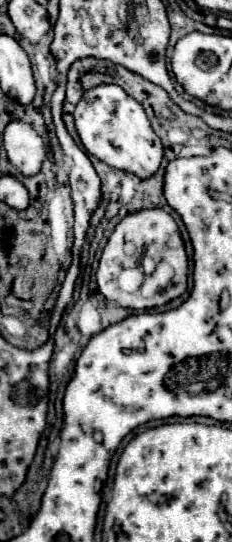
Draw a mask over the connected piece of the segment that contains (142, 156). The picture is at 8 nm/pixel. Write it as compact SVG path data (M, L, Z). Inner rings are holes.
M101 84L83 94L75 108L75 126L85 150L113 168L149 178L163 160L163 144L153 132L143 108L121 86Z

